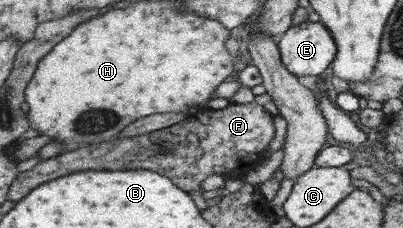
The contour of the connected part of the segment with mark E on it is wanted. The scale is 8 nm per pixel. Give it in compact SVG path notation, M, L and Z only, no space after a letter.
M302 22L290 26L276 39L281 62L295 76L322 73L337 54L329 29L320 22Z

